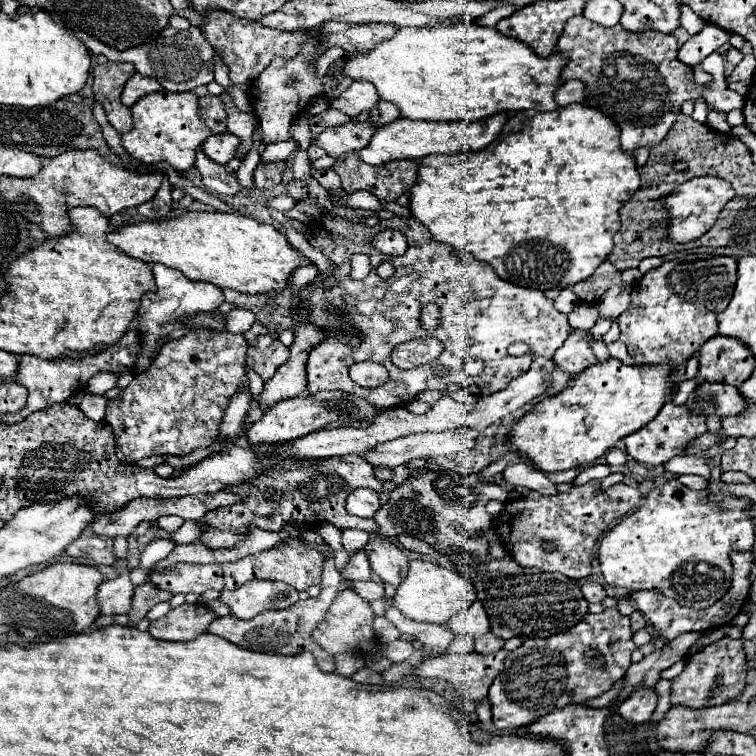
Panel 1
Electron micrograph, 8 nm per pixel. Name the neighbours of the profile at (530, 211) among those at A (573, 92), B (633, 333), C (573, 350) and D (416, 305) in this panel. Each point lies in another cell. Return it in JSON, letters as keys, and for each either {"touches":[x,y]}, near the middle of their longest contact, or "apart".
{"A":{"touches":[570,103]},"B":"apart","C":"apart","D":{"touches":[474,258]}}

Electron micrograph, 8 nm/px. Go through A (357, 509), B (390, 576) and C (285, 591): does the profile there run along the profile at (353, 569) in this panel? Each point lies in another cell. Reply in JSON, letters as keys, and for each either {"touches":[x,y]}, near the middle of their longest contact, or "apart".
{"A":"apart","B":{"touches":[368,560]},"C":"apart"}

